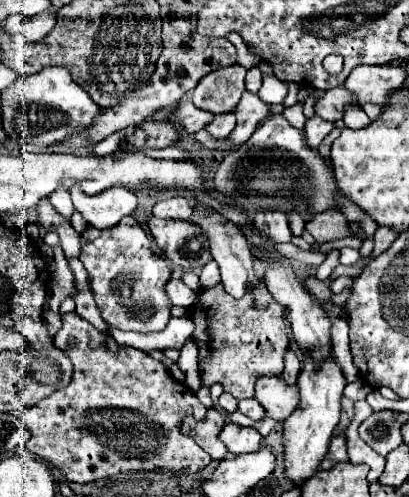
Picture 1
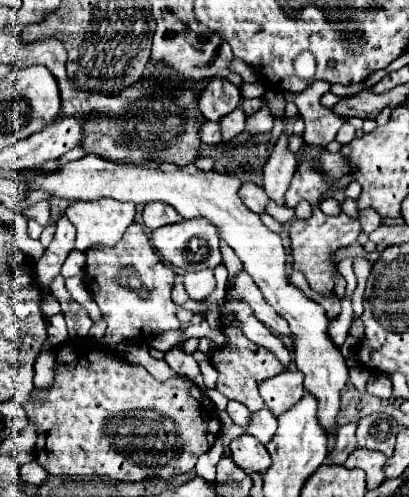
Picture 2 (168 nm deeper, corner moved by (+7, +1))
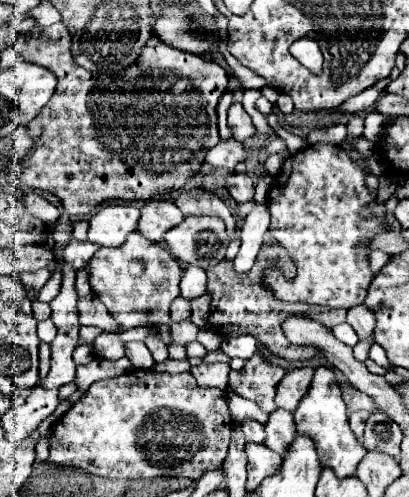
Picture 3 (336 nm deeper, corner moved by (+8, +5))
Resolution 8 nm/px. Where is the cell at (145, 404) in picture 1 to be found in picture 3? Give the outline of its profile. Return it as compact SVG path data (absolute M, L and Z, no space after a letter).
M131 372L94 382L86 396L82 396L70 410L52 426L50 458L52 464L82 468L104 478L156 478L156 476L184 476L196 480L202 472L222 468L228 454L232 420L226 404L226 392L218 388L200 388L196 378L186 374L156 374Z

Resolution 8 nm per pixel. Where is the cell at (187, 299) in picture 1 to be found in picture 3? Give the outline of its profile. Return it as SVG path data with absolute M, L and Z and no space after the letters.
M178 296L178 298L172 302L172 306L170 306L170 316L172 316L174 322L176 322L176 320L188 320L188 318L190 318L190 302L192 302L192 300L182 298L182 296Z

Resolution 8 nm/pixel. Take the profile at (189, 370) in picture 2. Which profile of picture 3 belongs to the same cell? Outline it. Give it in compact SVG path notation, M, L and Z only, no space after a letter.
M130 232L128 240L120 248L100 248L96 256L90 260L90 286L92 292L106 304L112 318L120 324L116 332L102 332L94 344L94 356L106 360L118 360L124 356L124 342L122 332L138 328L138 326L152 326L152 324L168 324L170 328L171 344L167 347L168 359L188 360L186 358L186 344L196 340L198 328L190 322L172 322L170 320L170 302L180 294L180 266L172 260L170 252L164 250L160 244L146 240L140 232Z

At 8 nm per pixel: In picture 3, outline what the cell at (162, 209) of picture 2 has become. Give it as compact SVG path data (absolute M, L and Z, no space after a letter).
M150 200L140 212L138 230L152 242L162 242L164 232L184 220L180 208L172 200Z

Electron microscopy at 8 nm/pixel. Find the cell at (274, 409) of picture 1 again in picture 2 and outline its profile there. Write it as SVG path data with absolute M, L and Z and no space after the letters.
M287 370L279 376L273 376L265 382L261 382L261 398L265 400L265 406L275 414L283 414L291 406L295 406L305 390L303 390L303 374L299 370Z

